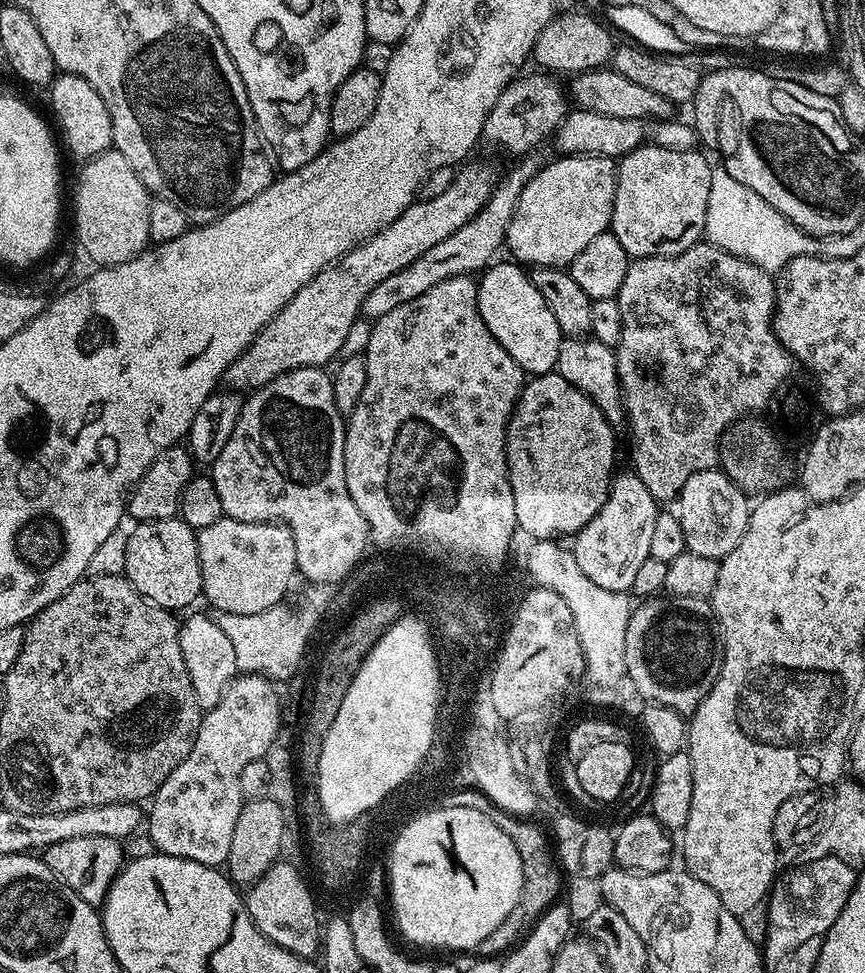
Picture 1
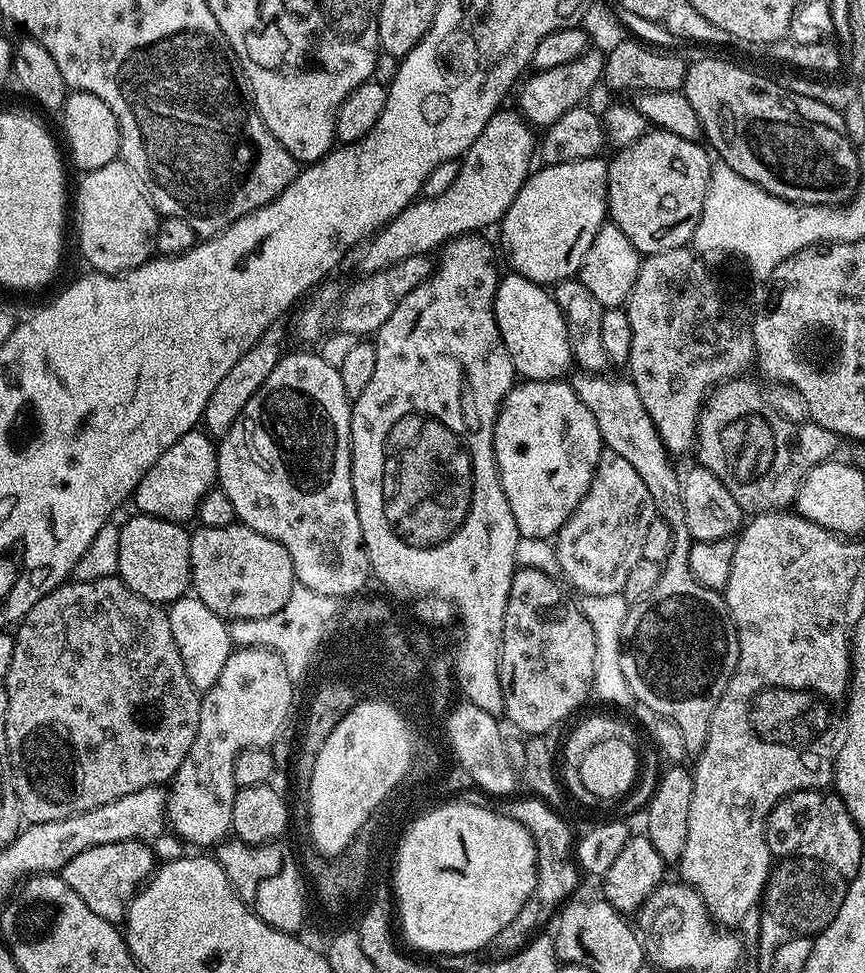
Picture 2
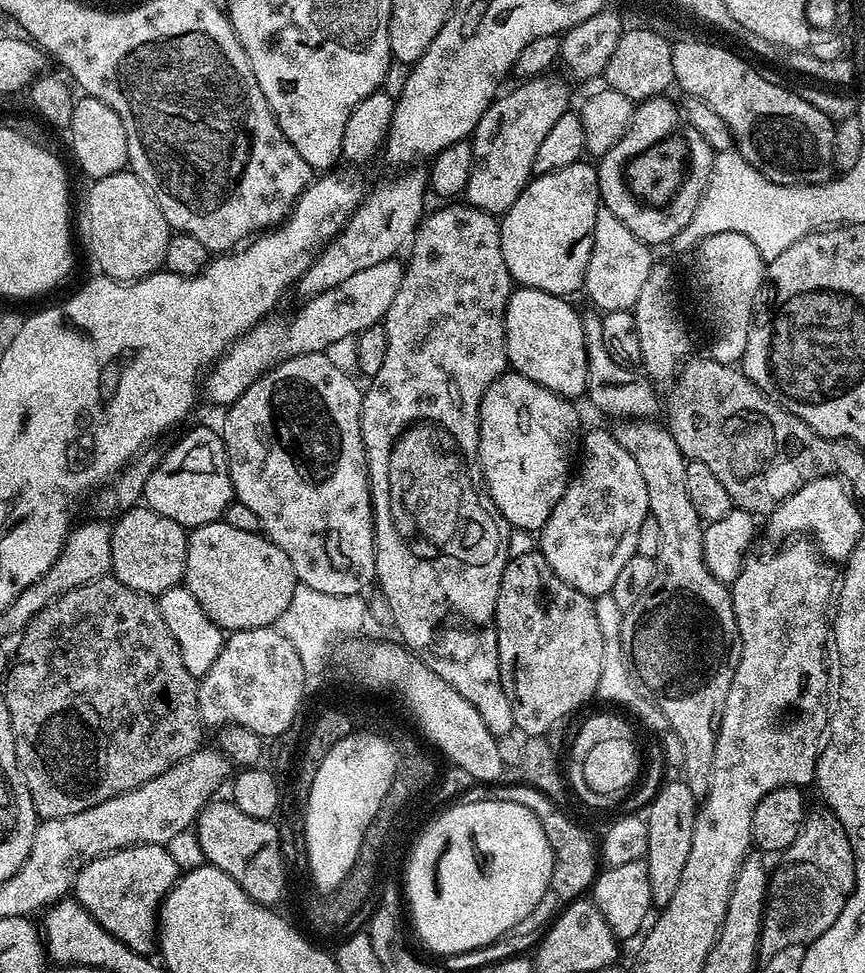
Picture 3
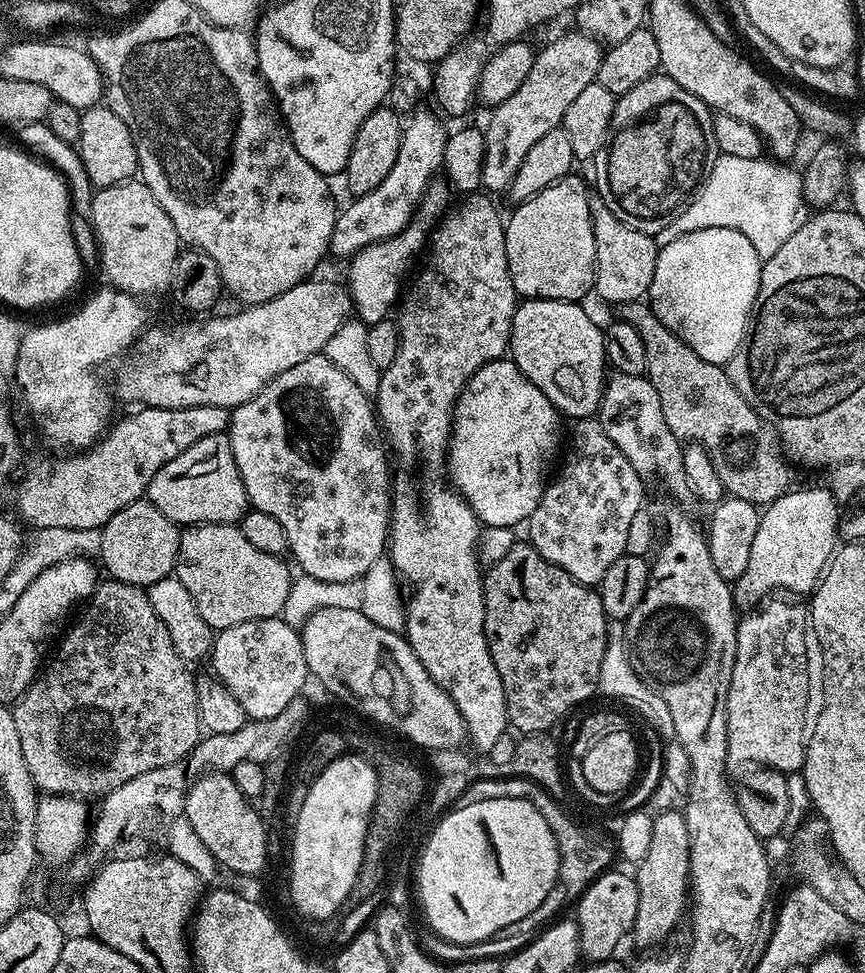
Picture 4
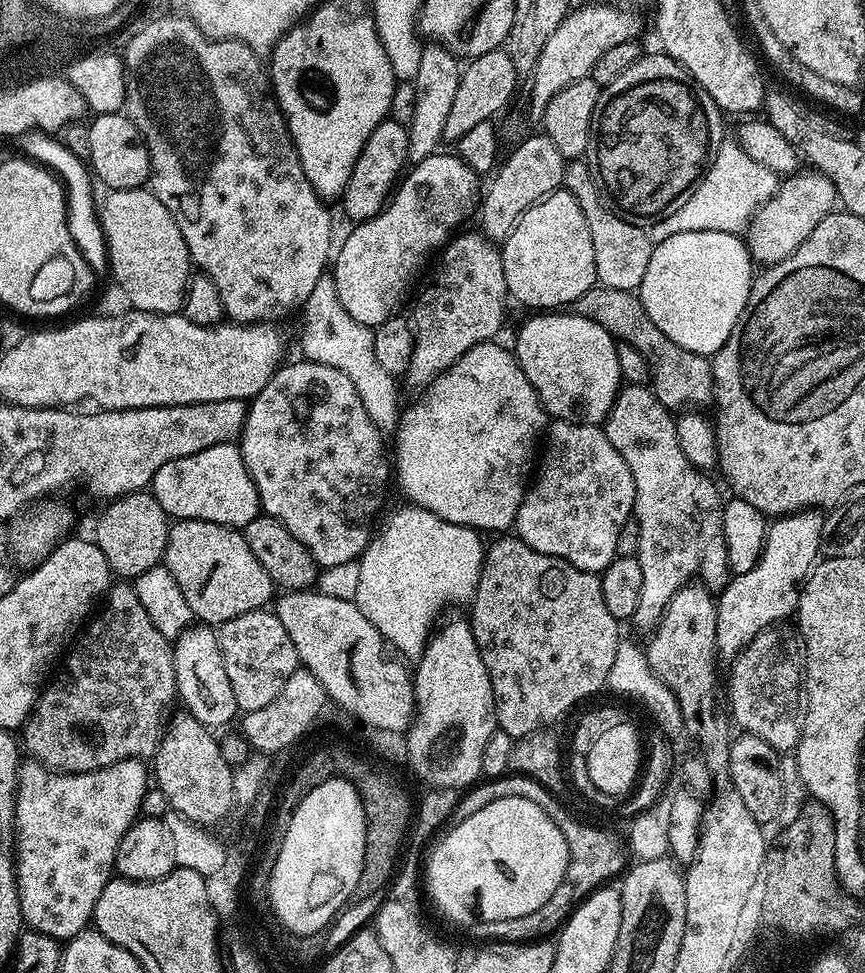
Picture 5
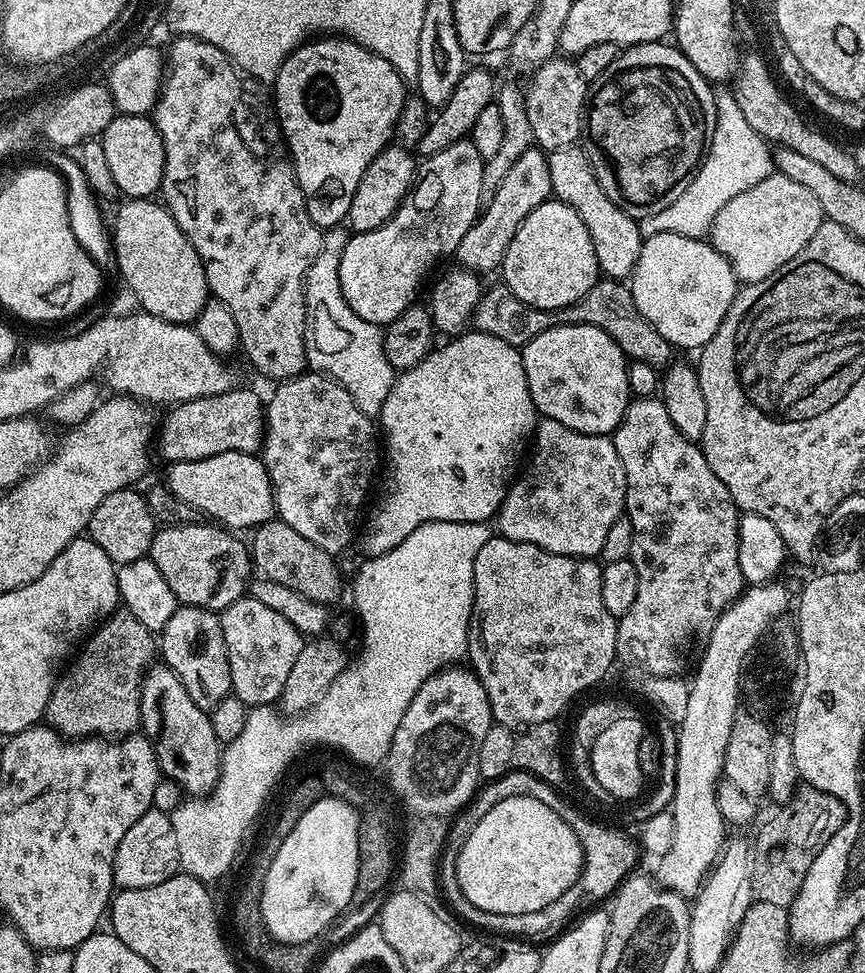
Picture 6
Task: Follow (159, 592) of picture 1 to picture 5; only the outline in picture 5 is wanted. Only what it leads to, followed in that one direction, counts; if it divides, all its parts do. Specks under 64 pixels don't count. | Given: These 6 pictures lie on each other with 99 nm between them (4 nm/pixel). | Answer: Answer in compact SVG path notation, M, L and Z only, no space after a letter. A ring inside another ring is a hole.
M151 491L127 492L103 505L104 513L96 524L94 542L106 554L106 562L120 578L135 578L146 570L157 567L164 559L164 547L168 541L170 518L158 506Z

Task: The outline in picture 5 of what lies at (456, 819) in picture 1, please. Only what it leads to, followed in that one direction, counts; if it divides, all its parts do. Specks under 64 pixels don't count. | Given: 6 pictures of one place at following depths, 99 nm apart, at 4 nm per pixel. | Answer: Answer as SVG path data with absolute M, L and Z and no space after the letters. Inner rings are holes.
M521 796L498 798L494 802L490 802L490 806L482 806L482 810L470 814L470 818L455 821L451 826L452 829L449 827L443 833L444 844L438 846L436 857L430 862L430 888L427 891L427 895L440 907L440 912L446 919L453 920L456 924L472 926L477 923L478 918L486 922L506 922L510 918L522 918L522 914L534 914L534 910L538 910L538 906L546 906L550 894L554 894L554 890L558 890L563 884L566 866L568 865L566 838L562 834L562 830L558 830L558 826L550 818L550 814L546 814L546 810L542 810L542 806L538 806L535 800Z

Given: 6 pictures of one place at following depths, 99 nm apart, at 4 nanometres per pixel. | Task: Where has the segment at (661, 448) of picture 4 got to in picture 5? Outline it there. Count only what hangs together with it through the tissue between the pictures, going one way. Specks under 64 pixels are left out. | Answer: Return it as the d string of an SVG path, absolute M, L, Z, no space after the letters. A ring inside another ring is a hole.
M621 387L602 427L606 438L610 438L610 446L622 454L634 478L632 511L640 526L635 557L638 566L642 566L642 594L638 594L634 624L648 634L662 618L672 595L686 582L699 578L709 590L723 589L728 583L726 534L722 526L725 501L720 500L713 477L694 467L690 458L682 454L673 413L651 387Z

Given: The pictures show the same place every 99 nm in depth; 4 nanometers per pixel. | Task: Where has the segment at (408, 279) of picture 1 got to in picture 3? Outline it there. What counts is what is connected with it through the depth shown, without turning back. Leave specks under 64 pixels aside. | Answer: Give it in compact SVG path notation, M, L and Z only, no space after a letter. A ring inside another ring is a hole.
M396 258L388 259L378 262L370 269L361 270L358 274L351 275L344 282L340 282L338 286L303 301L299 305L301 308L289 320L272 320L273 318L261 320L239 340L234 341L232 347L212 365L202 384L203 395L205 392L214 403L230 406L257 378L266 372L271 372L277 364L289 360L291 356L301 356L311 352L327 353L330 346L347 340L351 336L357 337L362 330L381 323L385 314L390 310L390 302L394 302L394 294L398 294L398 286L402 286L405 265L401 261L399 264L398 261L399 259Z

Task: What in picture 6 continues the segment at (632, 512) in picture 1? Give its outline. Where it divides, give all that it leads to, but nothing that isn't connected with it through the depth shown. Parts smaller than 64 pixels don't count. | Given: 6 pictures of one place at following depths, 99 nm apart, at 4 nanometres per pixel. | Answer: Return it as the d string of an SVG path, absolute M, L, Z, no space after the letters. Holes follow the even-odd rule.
M541 419L537 423L530 452L531 448L532 457L528 465L527 460L523 465L524 473L522 468L511 481L506 498L494 517L494 524L500 527L497 528L499 535L563 556L599 557L610 526L614 526L616 519L624 512L626 498L626 470L622 470L622 458L618 458L612 437L582 434L578 430L570 430L570 426L562 426L562 422Z

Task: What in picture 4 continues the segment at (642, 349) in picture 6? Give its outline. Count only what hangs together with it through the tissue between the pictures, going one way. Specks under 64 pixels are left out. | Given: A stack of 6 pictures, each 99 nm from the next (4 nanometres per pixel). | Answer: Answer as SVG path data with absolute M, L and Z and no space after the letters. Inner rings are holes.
M635 300L619 305L618 316L619 319L630 322L630 326L634 326L638 334L642 334L642 342L646 342L646 375L654 390L658 390L658 402L662 402L666 426L670 426L670 430L681 442L701 444L707 450L714 462L714 470L718 470L718 478L722 478L725 493L757 506L767 506L789 491L793 487L793 465L782 451L775 427L767 424L750 406L750 402L746 402L746 398L738 394L734 382L730 382L727 371L721 365L698 358L698 354L694 354L690 346L686 346L666 326L662 326L662 322L653 314L647 303Z

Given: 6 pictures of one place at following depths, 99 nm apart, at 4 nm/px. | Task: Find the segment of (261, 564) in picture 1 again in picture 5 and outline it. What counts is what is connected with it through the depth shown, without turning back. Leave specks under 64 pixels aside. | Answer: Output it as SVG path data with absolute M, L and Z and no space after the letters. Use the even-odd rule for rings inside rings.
M201 520L175 521L168 529L162 567L174 574L174 582L178 582L193 617L209 626L219 626L238 618L238 614L264 608L274 596L270 574L262 570L238 528Z

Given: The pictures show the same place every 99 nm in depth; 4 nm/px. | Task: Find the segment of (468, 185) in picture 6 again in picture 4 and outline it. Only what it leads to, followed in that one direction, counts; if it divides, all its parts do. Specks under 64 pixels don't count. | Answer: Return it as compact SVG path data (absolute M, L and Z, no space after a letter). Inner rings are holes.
M434 182L430 184L413 220L403 231L382 242L371 244L356 253L349 261L350 268L346 286L349 295L352 297L355 315L364 324L377 324L387 319L387 316L391 313L389 312L390 308L392 306L394 308L399 301L400 288L408 268L422 248L427 247L430 233L443 217L446 207L449 205L448 192L450 193L450 190L445 183Z

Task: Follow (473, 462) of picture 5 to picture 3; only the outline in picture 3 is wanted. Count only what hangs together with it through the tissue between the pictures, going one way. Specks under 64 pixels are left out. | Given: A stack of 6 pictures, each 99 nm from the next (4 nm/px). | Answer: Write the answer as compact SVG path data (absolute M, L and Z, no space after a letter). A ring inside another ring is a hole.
M515 370L502 373L482 394L478 438L480 472L484 475L484 487L488 496L512 528L520 528L523 532L533 534L539 533L546 518L550 518L558 498L562 498L566 490L570 473L574 468L572 451L575 448L577 451L578 437L582 432L580 416L572 404L575 403L571 399L546 390L538 382Z

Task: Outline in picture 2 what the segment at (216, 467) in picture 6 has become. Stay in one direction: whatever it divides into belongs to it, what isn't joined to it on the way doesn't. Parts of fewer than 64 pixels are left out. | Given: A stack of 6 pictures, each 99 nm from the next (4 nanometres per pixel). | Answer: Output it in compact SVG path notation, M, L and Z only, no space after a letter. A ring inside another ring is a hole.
M193 430L178 438L138 482L134 493L135 511L145 516L160 516L176 524L188 522L191 516L193 519L199 513L202 498L213 491L217 483L216 449L213 437L203 430Z

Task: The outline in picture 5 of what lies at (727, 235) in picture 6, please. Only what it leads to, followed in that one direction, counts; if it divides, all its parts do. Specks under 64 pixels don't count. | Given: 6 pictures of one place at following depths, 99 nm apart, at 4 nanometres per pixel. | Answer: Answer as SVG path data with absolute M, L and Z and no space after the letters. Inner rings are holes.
M797 170L779 185L776 195L771 196L763 206L752 215L746 229L748 251L752 253L757 265L777 264L798 250L810 234L814 234L814 226L822 222L837 207L838 197L834 182L815 170Z

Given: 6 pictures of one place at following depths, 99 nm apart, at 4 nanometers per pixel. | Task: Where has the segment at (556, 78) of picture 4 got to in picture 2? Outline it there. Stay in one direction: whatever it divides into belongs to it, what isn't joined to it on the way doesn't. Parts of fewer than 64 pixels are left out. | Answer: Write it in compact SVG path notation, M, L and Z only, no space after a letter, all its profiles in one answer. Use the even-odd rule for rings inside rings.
M519 111L496 112L459 161L458 178L450 185L450 190L417 199L367 241L363 271L377 272L402 262L402 258L435 253L457 236L479 233L484 230L480 228L491 224L492 227L499 225L533 171L532 156L534 160L537 148L537 133Z

